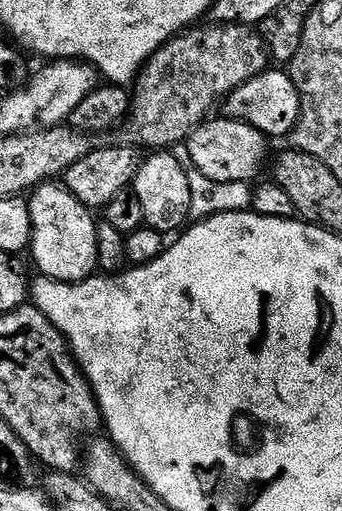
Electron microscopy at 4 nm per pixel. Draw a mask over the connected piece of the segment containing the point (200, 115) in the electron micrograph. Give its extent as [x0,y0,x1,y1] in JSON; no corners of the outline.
[124,25,268,149]

